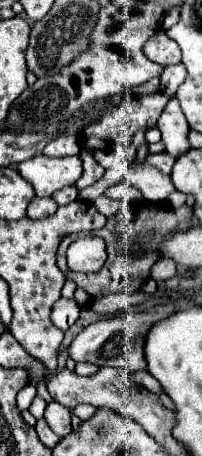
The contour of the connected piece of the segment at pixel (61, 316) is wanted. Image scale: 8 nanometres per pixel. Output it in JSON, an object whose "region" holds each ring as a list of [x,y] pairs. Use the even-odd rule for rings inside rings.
{"region":[[[59,298],[55,304],[53,304],[53,310],[51,310],[51,320],[53,324],[59,328],[59,330],[67,330],[71,324],[75,324],[79,318],[79,306],[77,302],[71,298],[71,300],[65,300],[65,298]]]}

